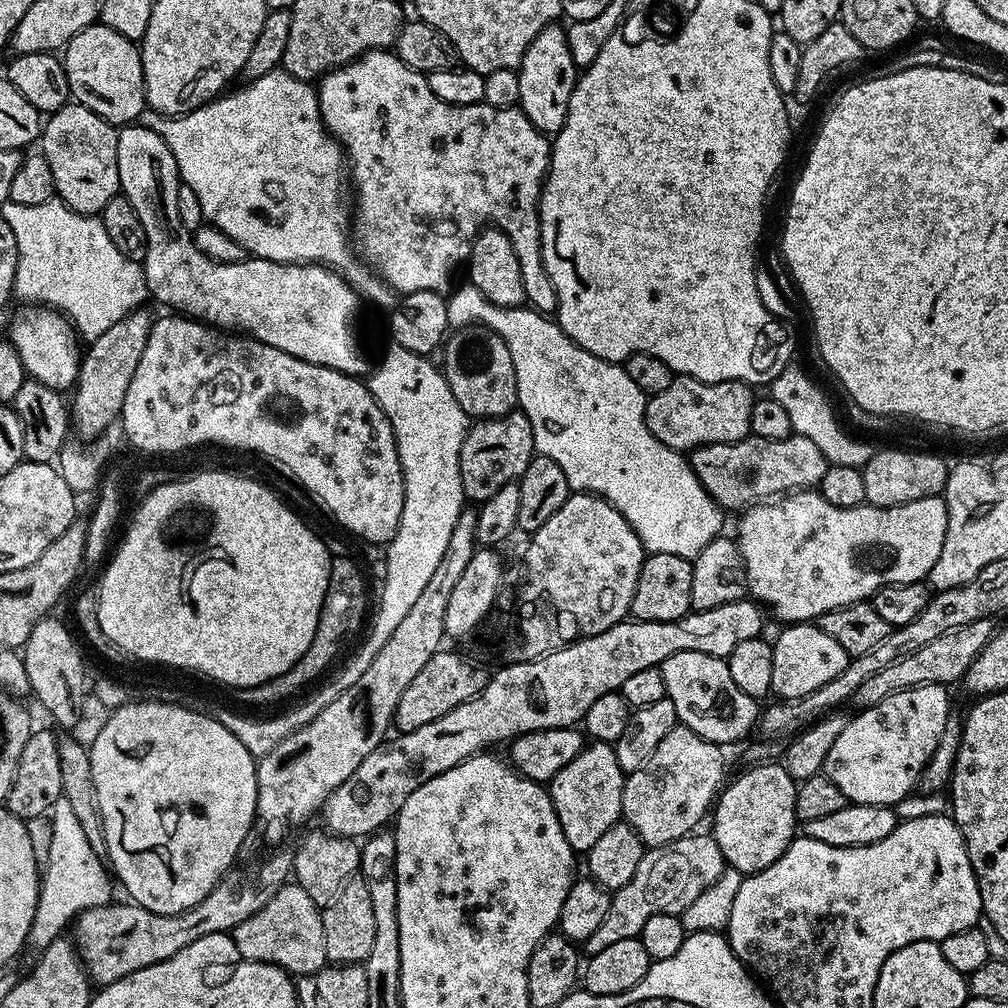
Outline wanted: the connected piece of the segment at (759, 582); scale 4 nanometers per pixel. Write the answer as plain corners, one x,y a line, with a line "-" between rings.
797,490
783,498
773,499
771,502
761,502
751,505
739,513
740,525
736,528
734,539
740,550
740,557
744,563
744,578
747,591
751,599
763,606
769,613
772,612
778,619
784,620
785,625
802,624
815,621
822,614
826,614
835,608
841,608
847,604
858,604
867,601
876,595
879,588
885,588
888,584
909,584
921,582
927,577
928,571
938,562
938,554
942,554
942,542
946,538
946,522
948,521
948,507
943,495
930,498
918,498
918,502
906,502
889,508
879,508
867,502
859,504
856,508
843,508
842,506
830,506
826,498
820,496
816,490

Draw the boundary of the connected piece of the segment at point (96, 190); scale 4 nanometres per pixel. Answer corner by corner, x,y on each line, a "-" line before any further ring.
69,102
47,117
41,131
41,146
41,155
44,155
50,165
50,170
53,171
56,196
75,212
99,217
100,213
104,211
106,202
110,202
110,198
114,198
120,192
117,125
102,119
88,107

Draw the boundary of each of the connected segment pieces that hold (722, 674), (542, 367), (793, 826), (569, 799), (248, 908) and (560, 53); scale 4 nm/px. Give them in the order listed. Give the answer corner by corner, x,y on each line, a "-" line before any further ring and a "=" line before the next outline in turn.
697,652
670,654
659,666
666,682
666,698
674,702
677,721
683,727
694,730
711,744
727,746
753,731
754,718
759,717
761,705
750,694
738,690
734,678
730,678
727,659
=
464,282
464,285
460,289
458,288
447,297
449,325
467,326
475,322
484,325
485,328
488,328
491,332
496,332
503,338
506,350
510,350
510,358
514,362
514,370
516,371
518,408
519,411
526,414
526,418
530,422
536,451
539,455
546,458
554,458
554,462
558,462
558,466
562,466
562,474
566,474
566,482
572,492
591,492
594,496
601,496
603,500
609,500
620,511
622,518
626,518
626,522
630,522
630,526
638,534
638,538
642,542
645,553
648,554
657,552
658,554
678,554
679,556
695,558
708,543
721,535
723,528
720,527
724,524
725,513
719,504
715,504
712,501
710,494
702,486
702,482
698,482
691,463
676,449
658,442
658,438
654,438
654,434
650,434
650,430
646,426
646,418
644,417
644,405
646,403
644,391
638,386
634,386
634,382
630,382
630,374
626,374
626,370
619,363
598,358
594,354
587,352
582,346
575,344
560,329
559,323
555,319
549,318
545,313
537,312
528,306
499,308
485,298
470,282
=
756,762
748,766
752,768
719,793
710,816
713,820
710,834
718,842
718,850
722,850
725,865
741,874
761,872
778,862
798,832
794,810
797,781
784,769
783,763
772,763
=
608,742
589,743
550,782
552,805
558,814
558,822
562,826
562,834
566,834
566,842
570,842
573,853
586,854
621,819
622,790
626,773
618,766
615,747
=
272,856
260,880
260,888
264,892
247,892
244,888
236,888
231,878
225,878
218,881
214,890
202,898
202,902
178,914
154,914
135,902
111,902
86,909
76,916
70,936
88,972
89,981
96,986
113,984
138,970
146,970
146,966
174,958
178,950
186,950
190,942
198,942
198,938
206,938
206,934
231,933
232,929
246,922
246,918
258,914
258,910
270,902
272,893
279,890
289,876
289,857
=
553,22
540,31
538,38
526,46
526,54
522,54
522,62
516,72
518,107
524,111
526,118
530,118
530,122
534,122
536,129
545,134
555,134
562,130
578,79
576,63
574,58
570,58
567,31
560,26

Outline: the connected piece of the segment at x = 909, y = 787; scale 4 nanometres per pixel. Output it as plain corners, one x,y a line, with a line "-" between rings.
923,684
917,688
907,688
898,694
890,694
882,702
857,711
848,721
846,730
838,734
838,739
826,754
823,775
828,776
842,794
853,804
886,804
894,806
902,798
913,795
919,785
923,768
935,754
935,747
942,738
942,730
950,713
948,707
949,689
943,684

